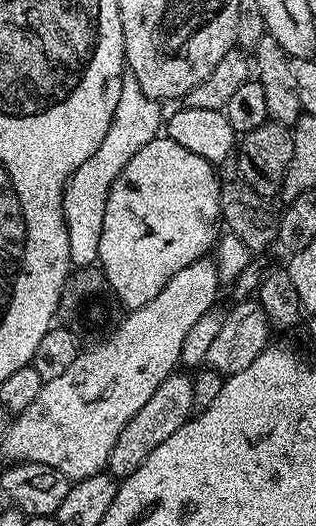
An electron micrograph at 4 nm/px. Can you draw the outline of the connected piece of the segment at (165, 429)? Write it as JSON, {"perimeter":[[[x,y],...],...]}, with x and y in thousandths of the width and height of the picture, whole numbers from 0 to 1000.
{"perimeter":[[[560,703],[541,715],[528,715],[513,734],[500,734],[500,741],[475,749],[475,764],[462,764],[462,772],[449,772],[449,779],[437,779],[437,787],[424,787],[424,795],[399,802],[386,825],[373,825],[361,856],[348,856],[339,895],[370,909],[424,901],[424,894],[437,894],[437,886],[449,886],[449,878],[475,871],[475,861],[491,852],[513,848],[513,840],[525,840],[525,833],[538,833],[551,817],[573,814],[601,797],[617,762],[604,713]]]}

